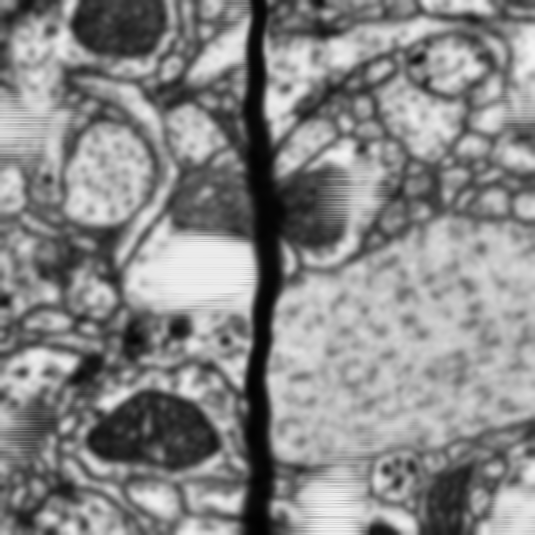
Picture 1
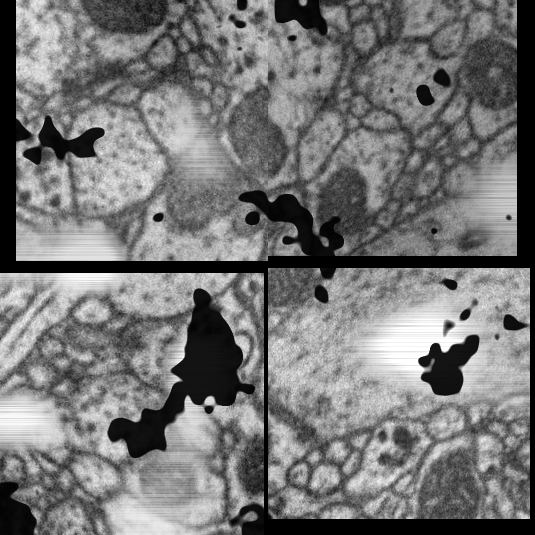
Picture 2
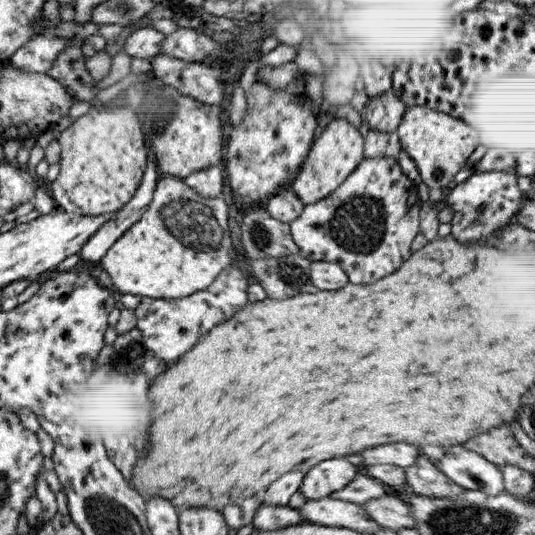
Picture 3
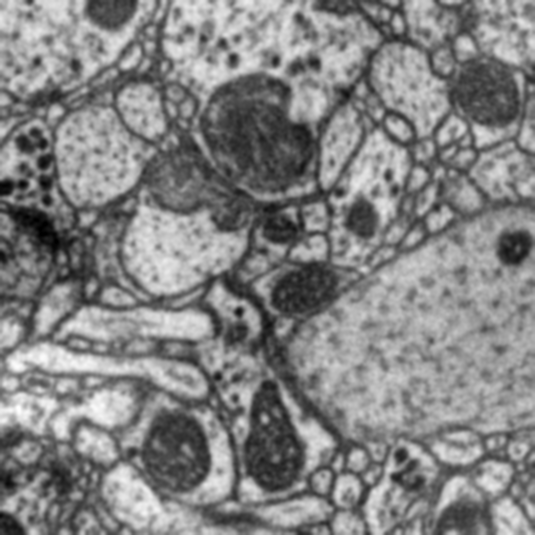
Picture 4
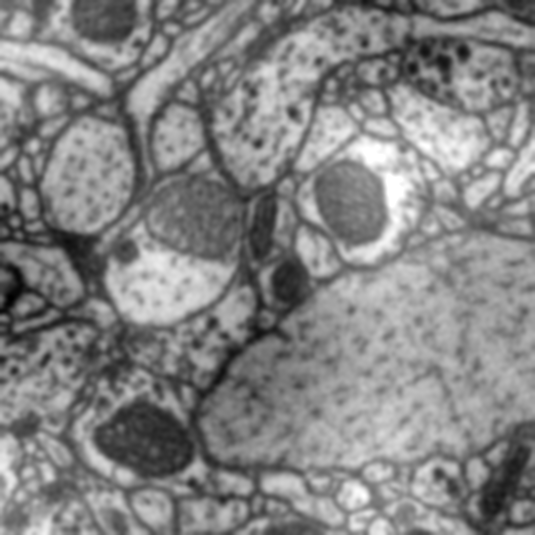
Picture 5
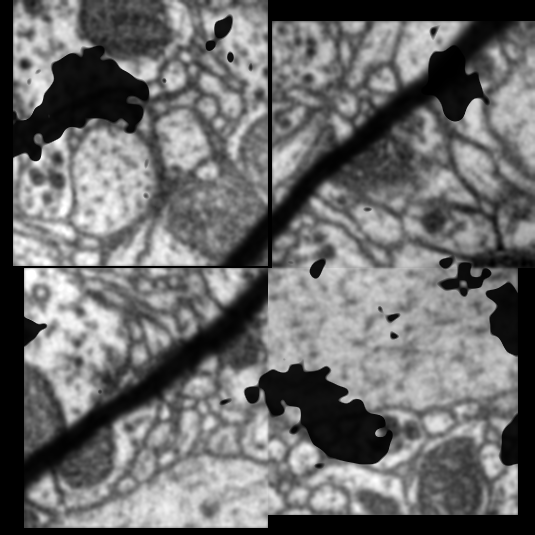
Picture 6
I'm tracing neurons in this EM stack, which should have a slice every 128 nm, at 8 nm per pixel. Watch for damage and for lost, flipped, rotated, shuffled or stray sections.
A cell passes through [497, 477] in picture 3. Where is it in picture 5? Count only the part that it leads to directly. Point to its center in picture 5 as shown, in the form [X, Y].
[439, 481]

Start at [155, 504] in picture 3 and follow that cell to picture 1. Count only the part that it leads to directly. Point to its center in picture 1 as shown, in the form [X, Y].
[157, 499]

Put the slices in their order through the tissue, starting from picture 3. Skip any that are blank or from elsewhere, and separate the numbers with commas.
3, 5, 1, 6, 2, 4

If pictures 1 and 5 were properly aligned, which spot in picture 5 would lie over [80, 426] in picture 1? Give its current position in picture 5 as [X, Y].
[72, 420]

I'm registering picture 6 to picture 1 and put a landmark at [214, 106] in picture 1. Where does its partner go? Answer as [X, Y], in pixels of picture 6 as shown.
[210, 116]

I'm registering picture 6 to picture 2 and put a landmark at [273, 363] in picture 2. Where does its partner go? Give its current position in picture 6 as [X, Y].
[533, 108]

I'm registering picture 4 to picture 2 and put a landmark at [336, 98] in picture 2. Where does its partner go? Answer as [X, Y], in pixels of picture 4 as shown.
[355, 88]

